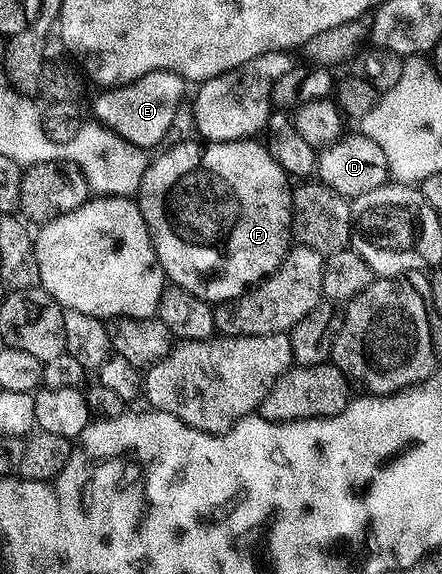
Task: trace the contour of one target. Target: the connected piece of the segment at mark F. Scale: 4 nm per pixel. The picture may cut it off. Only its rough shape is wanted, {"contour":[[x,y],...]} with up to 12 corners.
{"contour":[[262,141],[179,142],[137,191],[164,275],[226,304],[293,246]]}

